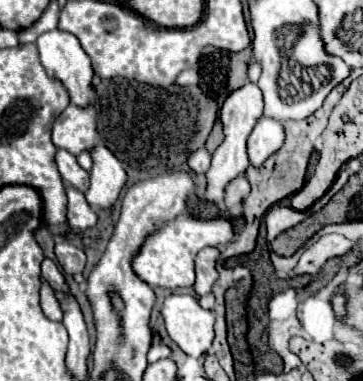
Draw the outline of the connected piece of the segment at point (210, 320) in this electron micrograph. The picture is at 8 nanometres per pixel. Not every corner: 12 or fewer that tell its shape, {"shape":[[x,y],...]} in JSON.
{"shape":[[169,294],[161,316],[189,356],[213,342],[215,316],[191,294]]}

